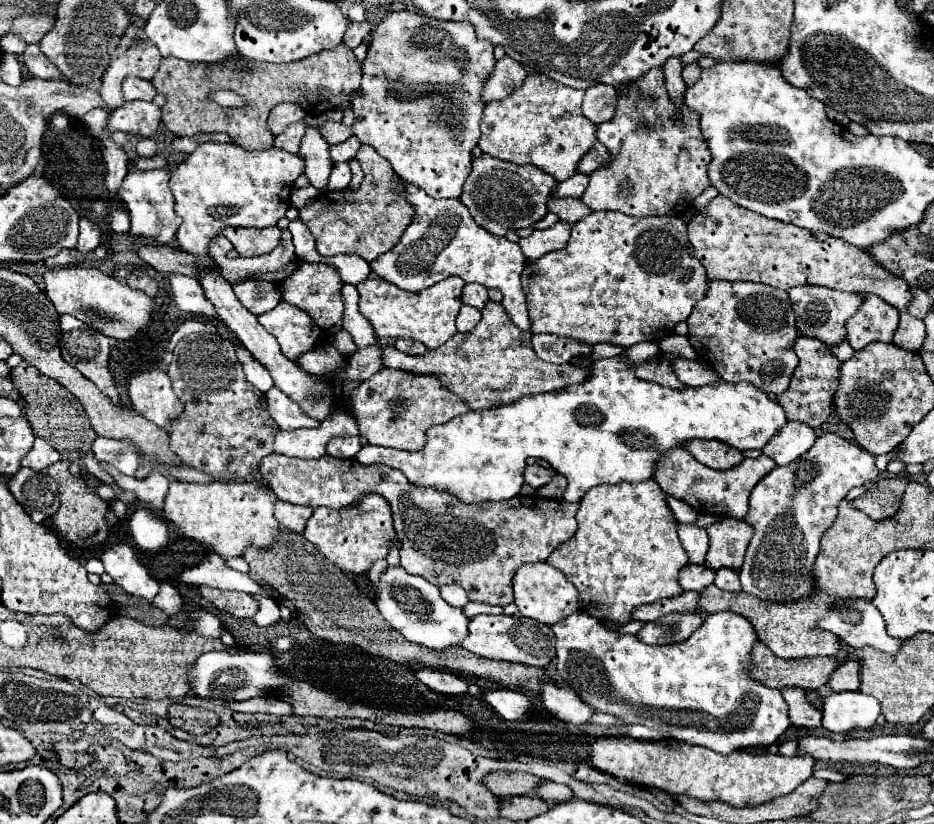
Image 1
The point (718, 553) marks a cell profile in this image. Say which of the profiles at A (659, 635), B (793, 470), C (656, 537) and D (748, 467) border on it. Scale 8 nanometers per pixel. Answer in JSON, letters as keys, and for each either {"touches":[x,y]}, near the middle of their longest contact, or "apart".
{"A":"apart","B":{"touches":[748,543]},"C":"apart","D":{"touches":[732,518]}}

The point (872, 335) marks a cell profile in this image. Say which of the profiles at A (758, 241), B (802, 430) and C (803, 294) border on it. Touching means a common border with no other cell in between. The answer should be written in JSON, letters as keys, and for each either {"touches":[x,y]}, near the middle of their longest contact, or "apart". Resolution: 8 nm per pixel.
{"A":{"touches":[883,300]},"B":"apart","C":{"touches":[852,316]}}

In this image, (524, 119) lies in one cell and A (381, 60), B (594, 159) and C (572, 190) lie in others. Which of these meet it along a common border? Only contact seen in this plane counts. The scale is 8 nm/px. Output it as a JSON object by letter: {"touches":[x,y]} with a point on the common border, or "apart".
{"A":{"touches":[479,126]},"B":{"touches":[584,155]},"C":{"touches":[568,177]}}

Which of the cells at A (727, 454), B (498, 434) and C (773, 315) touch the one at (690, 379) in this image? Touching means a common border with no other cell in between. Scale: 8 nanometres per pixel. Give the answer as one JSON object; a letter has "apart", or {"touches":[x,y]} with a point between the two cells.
{"A":"apart","B":{"touches":[704,385]},"C":{"touches":[715,371]}}

